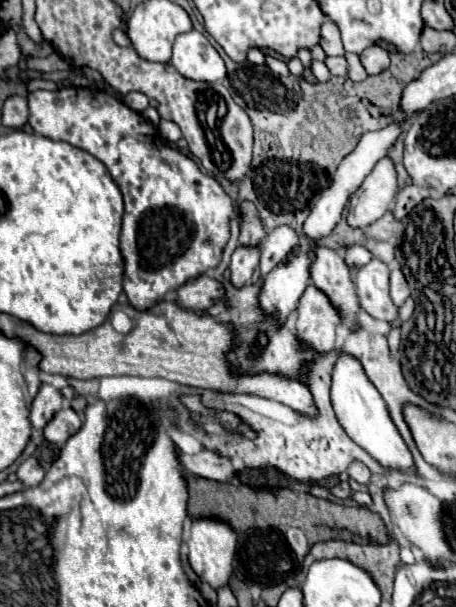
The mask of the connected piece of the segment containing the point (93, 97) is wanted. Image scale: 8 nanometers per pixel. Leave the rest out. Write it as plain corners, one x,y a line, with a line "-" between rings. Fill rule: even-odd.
67,86
55,92
37,90
27,98
31,114
29,124
37,134
87,150
107,166
111,178
117,182
125,200
121,228
121,254
125,260
123,292
127,294
127,302
133,304
133,308
143,312
145,308
161,302
167,292
173,292
189,280
205,274
209,268
219,266
223,248
231,236
229,220
235,214
233,200
211,174
205,174
189,156
163,142
157,126
143,118
141,112
135,112
123,104
117,96
87,86

